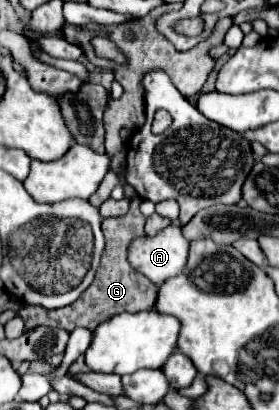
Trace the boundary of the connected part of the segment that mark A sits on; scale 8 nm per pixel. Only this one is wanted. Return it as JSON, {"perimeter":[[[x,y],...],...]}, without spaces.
{"perimeter":[[[169,224],[155,236],[135,238],[127,254],[129,264],[159,286],[185,268],[187,252],[189,242],[183,238],[181,228]]]}

